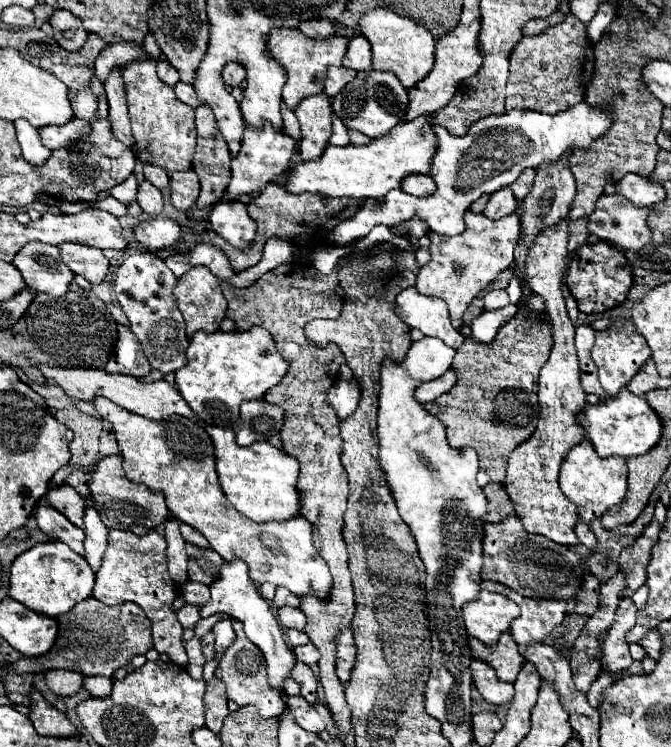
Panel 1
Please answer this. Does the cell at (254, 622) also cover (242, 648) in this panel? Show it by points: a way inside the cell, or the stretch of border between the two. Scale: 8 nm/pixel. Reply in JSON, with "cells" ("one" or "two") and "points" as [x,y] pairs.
{"cells":"two","points":[[233,620],[237,620],[240,624],[244,625],[246,637],[259,647],[260,652],[263,652],[270,684],[282,692]]}

